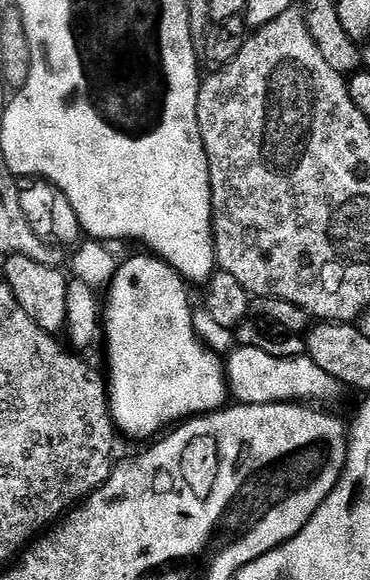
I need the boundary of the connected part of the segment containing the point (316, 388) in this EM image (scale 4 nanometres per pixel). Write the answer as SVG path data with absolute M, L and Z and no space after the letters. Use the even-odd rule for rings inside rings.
M237 346L224 359L225 381L229 383L229 393L240 405L271 404L272 402L300 402L302 404L329 404L343 393L343 387L335 376L327 376L319 364L315 364L307 356L297 358L280 358L268 355L253 346Z

